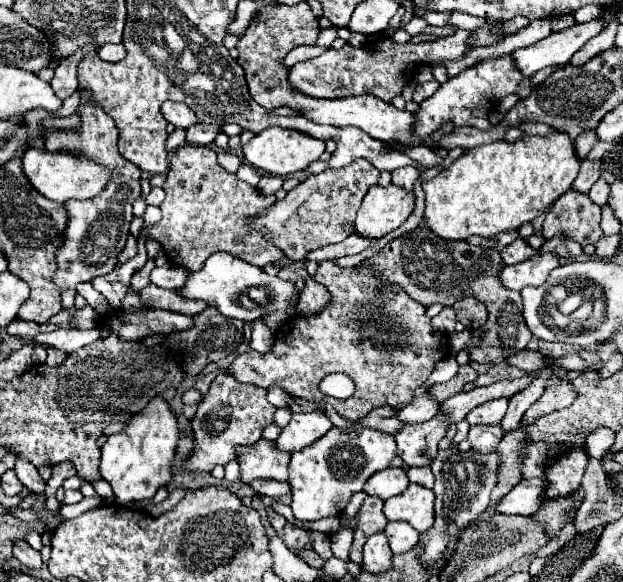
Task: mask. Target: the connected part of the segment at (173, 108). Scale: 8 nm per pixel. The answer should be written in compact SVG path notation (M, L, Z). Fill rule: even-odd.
M166 101L162 105L162 115L168 123L172 123L174 127L190 127L198 123L198 117L194 115L194 111L186 105L186 103L176 103L176 101Z

